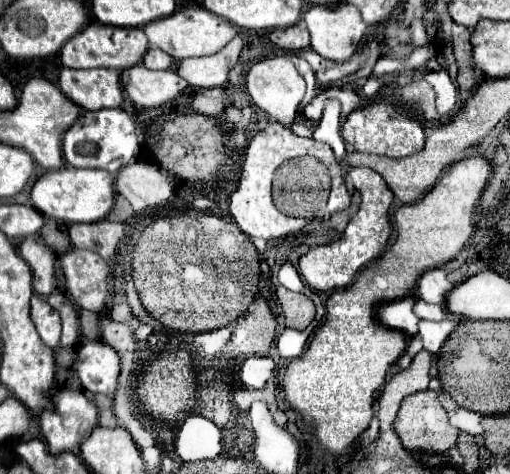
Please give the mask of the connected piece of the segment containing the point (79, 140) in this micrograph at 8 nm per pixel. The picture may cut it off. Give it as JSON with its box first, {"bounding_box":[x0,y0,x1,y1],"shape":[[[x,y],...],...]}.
{"bounding_box":[63,109,139,173],"shape":[[[123,109],[85,111],[63,137],[65,161],[81,169],[105,169],[117,173],[121,167],[133,163],[139,155],[139,141],[133,119]]]}

